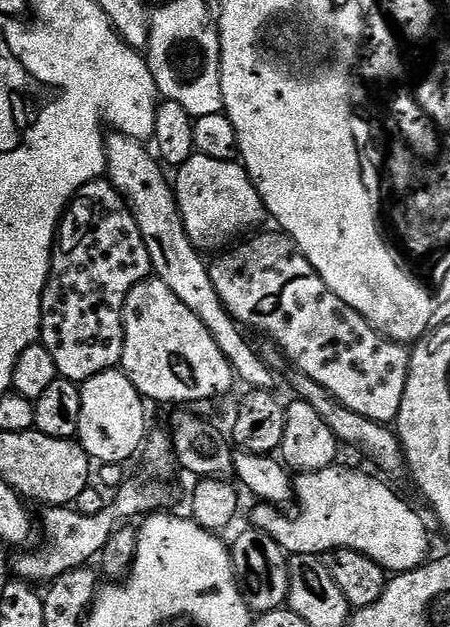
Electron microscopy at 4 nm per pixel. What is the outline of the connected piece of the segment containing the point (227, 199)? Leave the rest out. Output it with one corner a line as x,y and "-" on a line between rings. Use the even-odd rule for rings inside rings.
196,152
185,164
178,166
176,173
179,174
173,177
173,188
185,223
185,231
195,248
200,251
219,251
230,246
238,233
246,234
254,230
254,225
265,217
261,195
256,191
251,176
242,164
209,159
209,155

